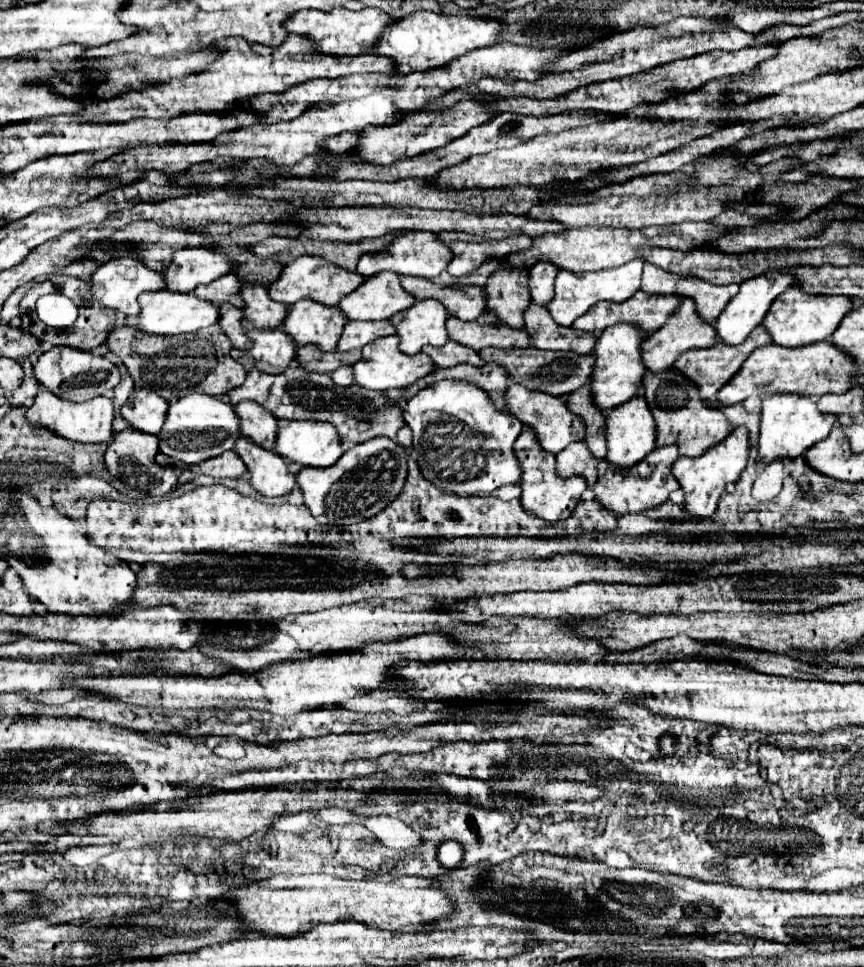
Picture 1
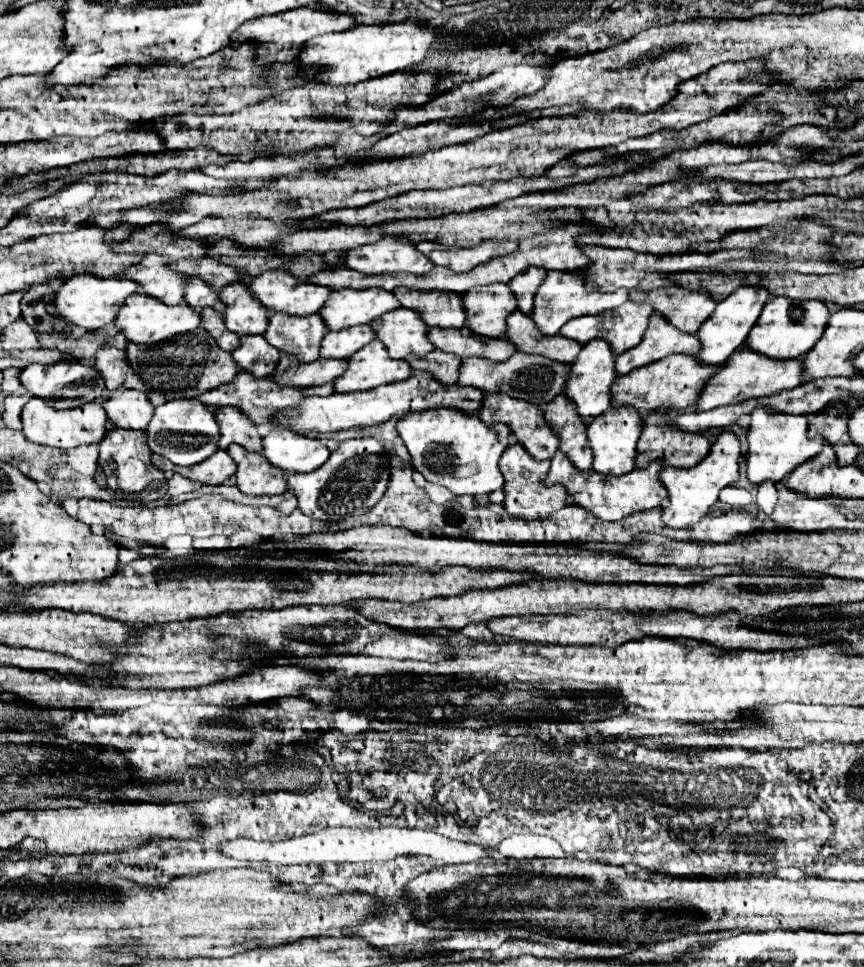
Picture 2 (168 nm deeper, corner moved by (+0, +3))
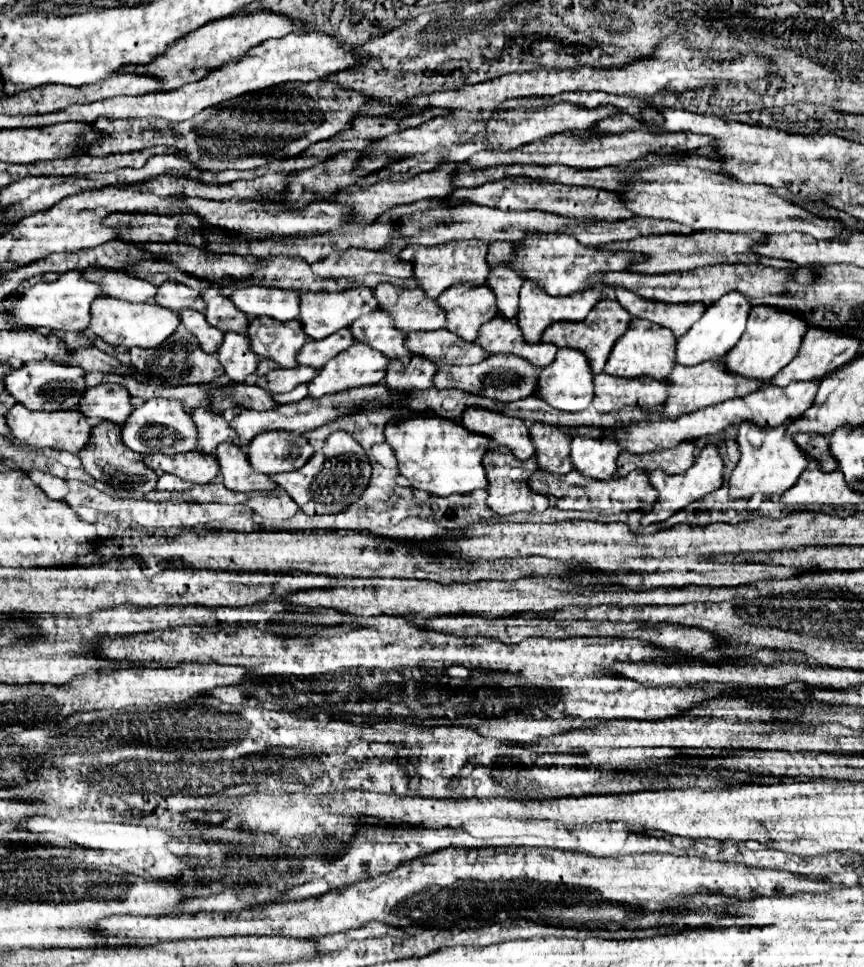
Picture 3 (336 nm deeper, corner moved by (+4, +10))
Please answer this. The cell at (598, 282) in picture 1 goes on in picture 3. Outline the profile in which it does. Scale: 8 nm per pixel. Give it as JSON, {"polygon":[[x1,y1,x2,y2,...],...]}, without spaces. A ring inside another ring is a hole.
{"polygon":[[524,281,520,287,520,305,516,323,520,323,520,331,524,341,538,343,544,329,556,321,584,321,590,309,600,301,600,289,586,289,584,293,572,293,568,297,550,297,542,289,538,289,532,281]]}

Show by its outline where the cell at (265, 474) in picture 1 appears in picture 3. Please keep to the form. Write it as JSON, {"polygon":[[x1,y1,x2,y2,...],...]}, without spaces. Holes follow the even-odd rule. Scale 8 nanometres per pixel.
{"polygon":[[234,443,218,445,216,459,220,465,220,473,224,477,222,483,226,485,226,489,242,491,242,493,276,489,276,483,268,475,256,473,252,465,248,465,248,457,238,445]]}

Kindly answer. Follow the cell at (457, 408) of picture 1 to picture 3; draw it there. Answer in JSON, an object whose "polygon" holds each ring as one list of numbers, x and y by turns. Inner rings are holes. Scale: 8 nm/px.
{"polygon":[[410,417,398,425,388,423,384,429,386,443,394,449,400,473,410,481,412,489,426,491,436,497,452,493,472,493,486,489,488,479,482,467,482,457,488,451,490,439,466,431,462,425,442,417]]}

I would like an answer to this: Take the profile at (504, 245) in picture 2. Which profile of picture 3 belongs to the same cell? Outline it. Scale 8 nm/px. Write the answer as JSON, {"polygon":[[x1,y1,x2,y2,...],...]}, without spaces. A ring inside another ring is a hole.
{"polygon":[[454,241,430,247,412,245,404,249,398,257,414,265,414,277,418,281,418,287,424,293,428,293,428,297,436,299,444,289,452,285,460,285,460,283,482,285,490,272,490,265,486,260,488,248,489,243,482,243,482,241]]}

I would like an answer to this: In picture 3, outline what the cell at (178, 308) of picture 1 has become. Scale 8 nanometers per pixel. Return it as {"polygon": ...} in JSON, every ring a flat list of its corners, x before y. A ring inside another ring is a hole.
{"polygon":[[96,297,96,301,92,301,90,313,92,313,92,321,90,321,88,329,104,343,108,343,112,347,120,345,126,349,160,347,180,325,178,315,172,313,170,309,164,309,164,307,158,307,152,303,128,303,128,301,120,301,120,299,112,299,112,297]]}

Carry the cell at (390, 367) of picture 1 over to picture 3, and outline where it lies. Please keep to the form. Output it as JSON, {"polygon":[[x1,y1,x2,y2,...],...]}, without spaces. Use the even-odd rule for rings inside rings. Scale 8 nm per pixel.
{"polygon":[[354,343,352,347,348,347,346,351,342,351,340,355,336,355,332,361,328,361,328,365,324,365,320,369,320,373,312,379,312,383,308,383,308,395,314,397,314,399,320,399,322,395,340,393,340,391,354,389,354,387,378,385,378,383,384,381,386,367,388,367,388,359,382,353,370,349,368,345]]}

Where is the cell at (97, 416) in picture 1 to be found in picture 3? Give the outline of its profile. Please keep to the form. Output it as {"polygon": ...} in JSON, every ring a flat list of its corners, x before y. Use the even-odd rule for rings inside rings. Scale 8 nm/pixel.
{"polygon":[[16,403,8,415,6,415,6,425,10,429,8,439,14,445,26,447,28,451,38,451,38,449,56,449,56,451,72,451,78,453,90,439,90,431,92,425,88,423,88,419,76,411,30,411,24,405]]}

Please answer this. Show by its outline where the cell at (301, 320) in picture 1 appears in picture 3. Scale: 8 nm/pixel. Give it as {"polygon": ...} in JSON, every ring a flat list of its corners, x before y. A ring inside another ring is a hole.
{"polygon":[[268,317,252,319,248,325,252,351,264,359,272,359,280,369,296,367,296,353,306,343,300,321,274,321]]}

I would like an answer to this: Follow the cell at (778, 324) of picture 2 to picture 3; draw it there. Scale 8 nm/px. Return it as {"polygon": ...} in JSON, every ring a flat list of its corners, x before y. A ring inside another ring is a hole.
{"polygon":[[754,307,748,317,748,329,744,331,744,337,740,337,740,341,732,347,732,351,728,351,728,357,724,357,724,367,732,375,768,383,796,357,806,331,808,321,802,315,778,311,772,307]]}

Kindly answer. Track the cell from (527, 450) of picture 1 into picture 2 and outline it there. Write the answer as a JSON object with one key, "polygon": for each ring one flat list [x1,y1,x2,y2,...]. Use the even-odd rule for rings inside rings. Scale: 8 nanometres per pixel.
{"polygon":[[520,442,510,444,506,448,506,452,500,458,500,472,506,480,504,482,504,492,506,492,504,508,508,514,512,514,516,518,524,518,524,520,542,520,566,506,568,492,564,492,564,488,560,488,560,484,556,484,556,486,544,484,542,478,546,476,546,470,540,468,538,460,532,460,532,456,528,456,528,452,524,452,524,446,520,446]]}

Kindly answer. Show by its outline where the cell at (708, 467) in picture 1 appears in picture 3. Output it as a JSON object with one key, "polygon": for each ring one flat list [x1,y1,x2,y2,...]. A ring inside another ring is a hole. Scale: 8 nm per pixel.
{"polygon":[[706,445,706,447,700,451,700,455,696,457,694,465,692,465,686,473,682,473,682,475,666,475,664,471,658,471,658,469,652,471,652,473,648,475,648,481,650,481,650,485,656,487,658,499,656,499,656,503,652,505,652,511,646,511,646,513,644,513,644,517,642,517,640,523,642,523,642,525,662,523,662,521,666,521,668,517,672,517,674,513,678,513,680,509,684,509,688,503,698,501,698,499,702,499,704,495,716,491,718,487,722,487,722,471,724,471,724,463,722,463,722,457,720,457,716,445]]}

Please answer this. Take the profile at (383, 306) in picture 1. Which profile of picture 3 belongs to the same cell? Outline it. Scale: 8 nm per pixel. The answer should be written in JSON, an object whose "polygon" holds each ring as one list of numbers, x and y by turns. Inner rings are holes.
{"polygon":[[354,287,338,293,302,293,300,295,300,323,310,339,324,339,344,327,350,327,360,315,376,311,378,303,374,299,372,289,368,287]]}

